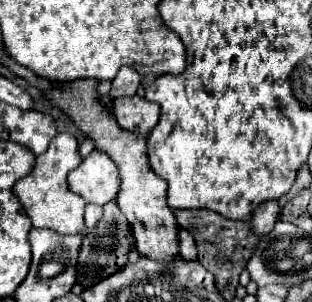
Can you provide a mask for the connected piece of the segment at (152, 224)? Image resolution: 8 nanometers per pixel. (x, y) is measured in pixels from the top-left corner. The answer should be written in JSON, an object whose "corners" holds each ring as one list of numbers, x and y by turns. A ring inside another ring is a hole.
{"corners":[[68,82,64,84,64,90,60,84,56,86,58,90,50,90,48,94,44,92,44,98,58,106,68,116,68,120,96,144,98,150,106,152,114,160,120,170,120,192,116,196,116,202,132,226,138,254,166,264,176,260,180,256,178,224,166,202,168,186,162,178,156,178,156,174,152,174,152,168,148,164,146,138,140,134,126,132,118,126,116,118,106,112,106,106,98,102,98,82]]}

